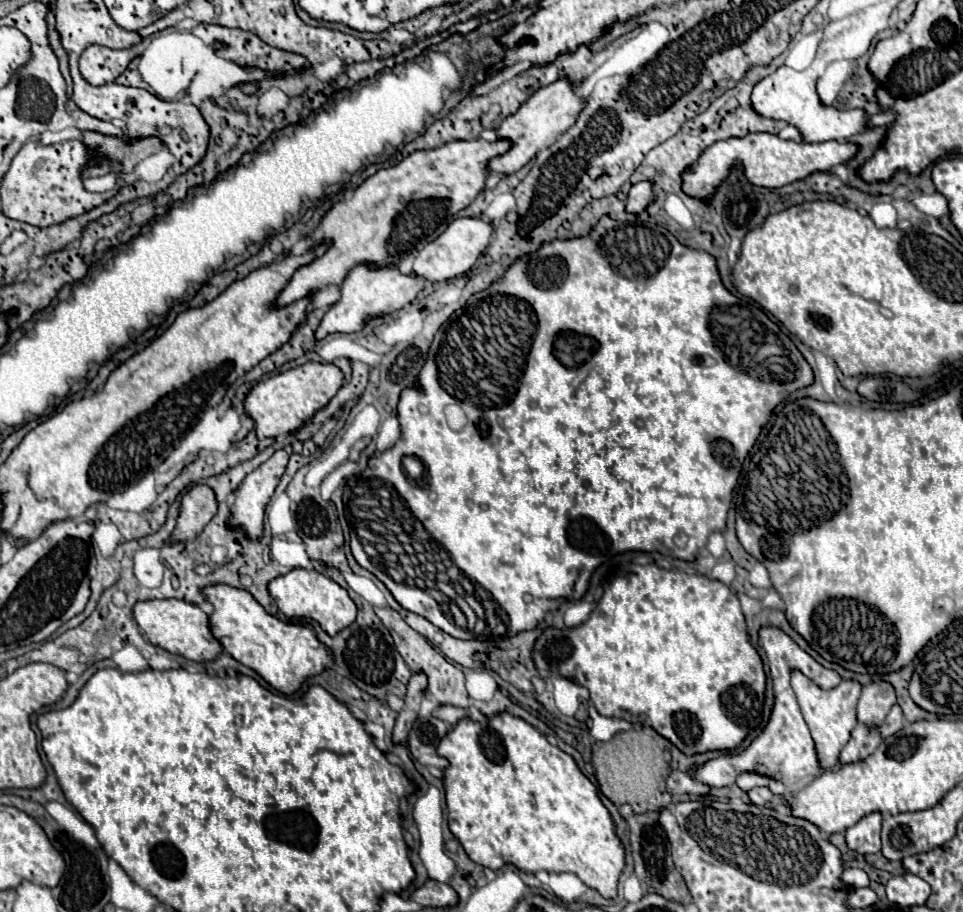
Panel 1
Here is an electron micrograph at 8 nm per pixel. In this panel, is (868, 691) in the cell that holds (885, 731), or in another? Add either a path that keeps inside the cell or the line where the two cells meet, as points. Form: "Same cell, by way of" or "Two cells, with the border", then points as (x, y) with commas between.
Two cells, with the border (879, 729), (879, 727), (884, 723), (886, 716), (888, 716), (888, 714), (890, 713), (892, 706), (894, 706), (894, 704), (896, 703)

